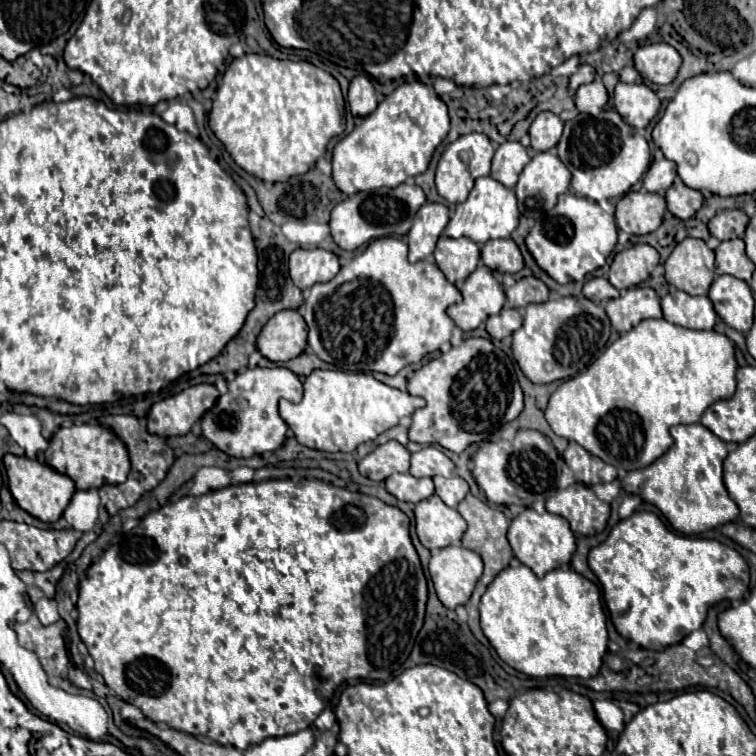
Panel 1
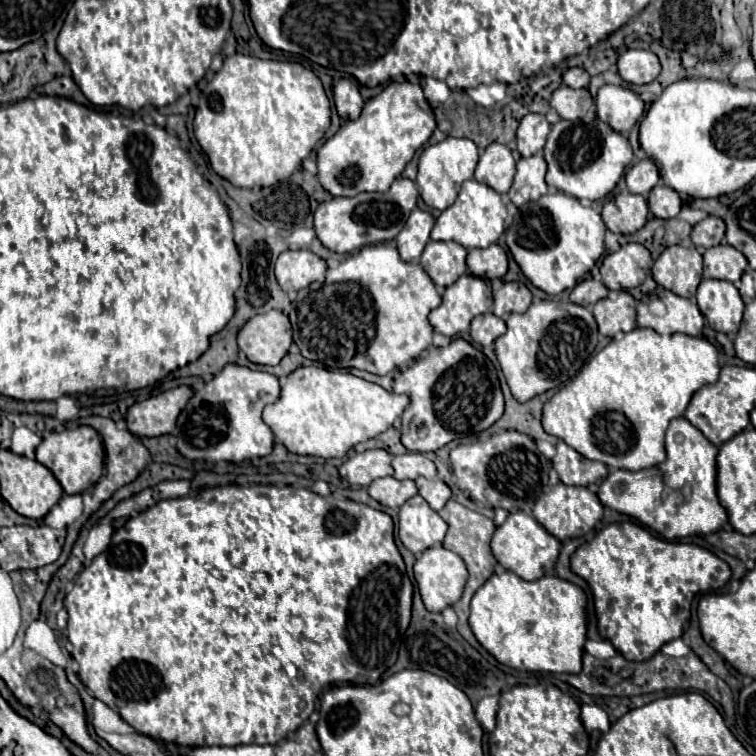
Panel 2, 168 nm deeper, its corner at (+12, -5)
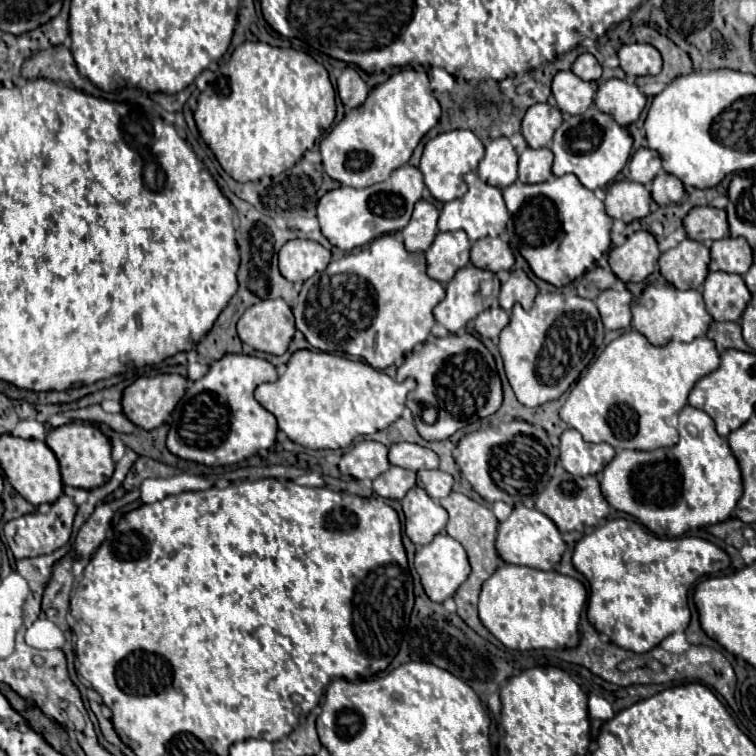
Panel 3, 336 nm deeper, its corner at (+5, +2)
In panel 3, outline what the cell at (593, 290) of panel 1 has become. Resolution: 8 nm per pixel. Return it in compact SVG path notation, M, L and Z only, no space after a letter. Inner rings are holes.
M601 267L585 273L581 279L579 279L579 285L577 285L577 293L585 299L597 299L597 295L609 287L613 287L613 283L617 281L617 277L611 273L611 271L605 271Z

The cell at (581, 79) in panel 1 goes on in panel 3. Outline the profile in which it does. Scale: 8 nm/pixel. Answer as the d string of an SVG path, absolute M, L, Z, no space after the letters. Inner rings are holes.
M583 53L577 57L577 61L573 63L571 71L585 79L585 81L599 81L601 79L601 65L597 63L597 59L591 53Z

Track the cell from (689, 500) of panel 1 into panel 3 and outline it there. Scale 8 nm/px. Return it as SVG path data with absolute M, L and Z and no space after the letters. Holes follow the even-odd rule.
M685 405L679 411L679 443L667 449L655 451L617 451L615 459L599 475L603 497L617 511L629 513L639 519L649 531L659 537L679 537L689 529L715 525L729 519L735 511L735 505L743 493L741 473L737 459L733 457L725 437L719 437L715 431L713 419L691 405Z

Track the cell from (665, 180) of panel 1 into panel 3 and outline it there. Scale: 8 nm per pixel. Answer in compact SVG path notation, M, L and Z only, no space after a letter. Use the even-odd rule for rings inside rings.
M637 149L629 161L629 179L641 185L649 185L661 171L659 153L653 149Z

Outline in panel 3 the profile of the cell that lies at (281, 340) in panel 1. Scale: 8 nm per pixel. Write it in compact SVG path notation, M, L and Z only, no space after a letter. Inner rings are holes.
M265 299L251 305L237 323L239 339L255 351L283 355L295 335L291 307L283 299Z

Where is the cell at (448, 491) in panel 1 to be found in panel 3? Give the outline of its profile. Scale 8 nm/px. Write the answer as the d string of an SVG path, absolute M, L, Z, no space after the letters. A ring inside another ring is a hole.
M421 469L421 471L417 471L417 477L421 479L421 483L423 483L425 491L429 493L429 497L435 499L435 501L447 497L453 491L453 477L449 473Z

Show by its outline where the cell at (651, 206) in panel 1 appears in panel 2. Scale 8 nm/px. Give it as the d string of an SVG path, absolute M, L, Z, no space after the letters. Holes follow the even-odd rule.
M620 192L602 208L602 220L614 234L634 234L648 220L648 204L640 194Z

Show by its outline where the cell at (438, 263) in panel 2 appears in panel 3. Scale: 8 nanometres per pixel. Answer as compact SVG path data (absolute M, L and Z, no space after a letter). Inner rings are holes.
M465 231L437 233L433 245L427 249L427 275L439 283L447 283L453 275L469 263L471 241Z

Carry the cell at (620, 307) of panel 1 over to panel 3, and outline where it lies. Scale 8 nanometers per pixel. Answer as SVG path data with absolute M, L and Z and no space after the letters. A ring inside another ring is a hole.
M627 289L601 291L595 303L605 329L627 329L631 325L631 293Z

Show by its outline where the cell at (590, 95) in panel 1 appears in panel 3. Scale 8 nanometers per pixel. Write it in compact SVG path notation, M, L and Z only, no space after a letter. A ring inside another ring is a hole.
M559 71L553 77L553 97L563 113L581 115L595 101L595 87L579 79L573 71Z

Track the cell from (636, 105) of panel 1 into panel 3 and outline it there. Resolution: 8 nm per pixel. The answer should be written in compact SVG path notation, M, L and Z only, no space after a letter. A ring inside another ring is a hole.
M609 79L599 85L595 105L599 111L609 113L621 127L635 123L647 103L647 97L637 89L635 83L623 79Z

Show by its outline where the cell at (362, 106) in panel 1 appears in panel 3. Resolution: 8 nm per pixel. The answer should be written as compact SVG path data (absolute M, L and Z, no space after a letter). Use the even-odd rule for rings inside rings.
M353 67L343 69L343 73L337 79L337 91L347 109L359 107L359 103L363 103L363 99L367 99L369 95L369 87Z

